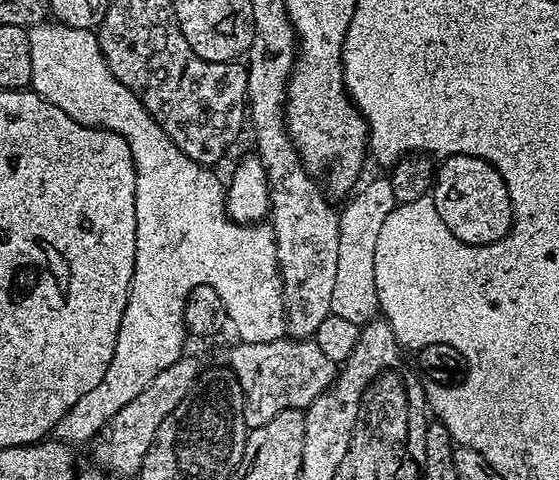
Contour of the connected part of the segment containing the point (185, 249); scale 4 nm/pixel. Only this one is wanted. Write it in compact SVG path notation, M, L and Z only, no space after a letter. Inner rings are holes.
M43 21L33 28L32 50L34 52L32 90L41 99L46 99L52 105L56 105L56 109L68 113L68 117L72 117L77 123L84 124L85 127L102 127L106 131L120 133L120 137L124 137L124 141L128 141L128 149L132 149L132 161L136 169L136 257L134 258L134 272L132 273L132 281L130 282L130 296L126 302L124 317L120 321L120 333L116 337L116 349L112 353L112 361L108 365L108 373L104 373L104 381L100 381L100 385L96 385L96 389L84 393L84 397L80 397L80 401L76 401L76 405L72 405L72 409L68 409L68 413L59 421L56 428L57 438L67 445L86 442L86 444L89 444L97 436L98 432L110 422L110 418L113 415L120 413L120 409L124 409L124 405L128 405L128 401L132 401L132 397L136 397L150 384L152 377L156 377L156 373L164 373L164 369L168 369L168 365L172 365L178 359L183 358L182 342L188 339L188 332L185 323L182 321L182 314L184 313L184 305L186 304L188 293L196 287L202 287L202 255L206 255L206 259L210 259L210 255L226 255L226 259L230 259L230 255L250 255L250 251L230 251L230 247L258 247L258 243L262 243L263 226L239 225L233 222L230 216L226 214L225 193L219 190L218 183L210 178L210 175L207 174L207 169L202 168L191 159L188 175L178 175L178 173L174 175L174 169L170 169L170 171L160 169L160 165L158 165L158 143L167 143L170 138L166 136L164 129L160 129L160 125L151 117L150 112L144 109L144 105L139 99L115 77L112 69L108 69L108 65L102 57L102 50L98 44L97 34L94 31L65 27L57 21ZM234 235L250 235L250 239L254 239L254 243L234 243Z

